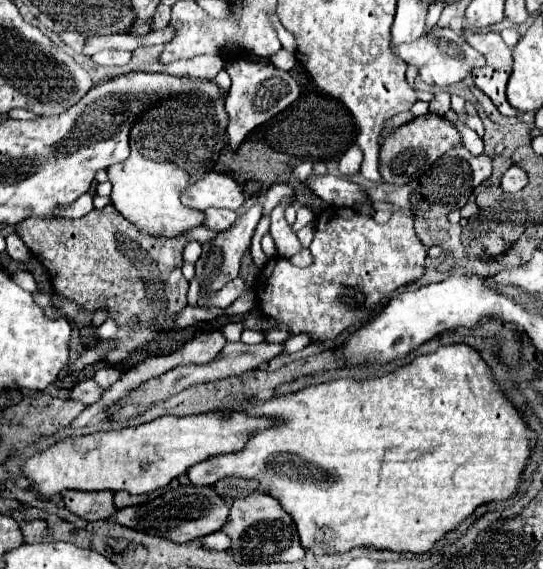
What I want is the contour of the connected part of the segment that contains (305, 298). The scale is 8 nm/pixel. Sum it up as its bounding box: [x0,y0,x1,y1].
[257,208,427,340]

